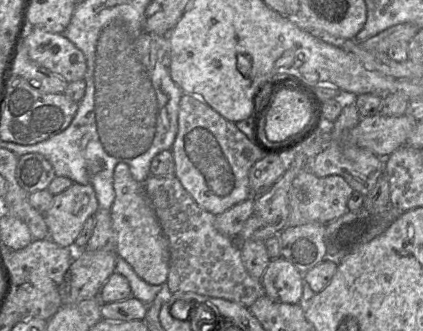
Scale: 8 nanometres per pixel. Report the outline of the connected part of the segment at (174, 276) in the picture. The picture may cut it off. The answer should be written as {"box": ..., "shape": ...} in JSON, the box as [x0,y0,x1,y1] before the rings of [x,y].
{"box":[143,175,265,307],"shape":[[[149,175],[143,183],[160,226],[169,244],[170,260],[165,292],[192,292],[200,295],[222,298],[250,307],[258,298],[265,295],[261,279],[250,276],[241,257],[241,250],[233,243],[233,239],[221,234],[215,227],[216,215],[201,208],[185,190],[178,178],[156,177]]]}

